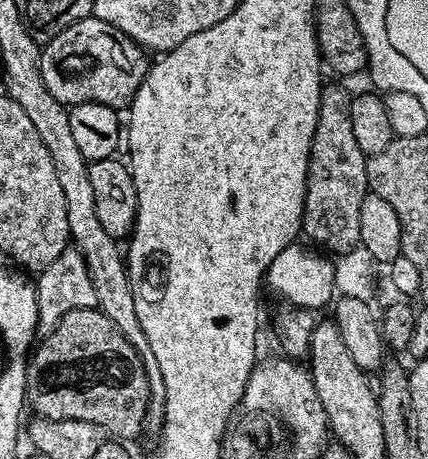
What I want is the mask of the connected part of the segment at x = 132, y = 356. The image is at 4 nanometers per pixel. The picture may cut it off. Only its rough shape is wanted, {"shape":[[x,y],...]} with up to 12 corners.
{"shape":[[102,309],[68,310],[26,366],[29,407],[127,442],[150,383]]}

